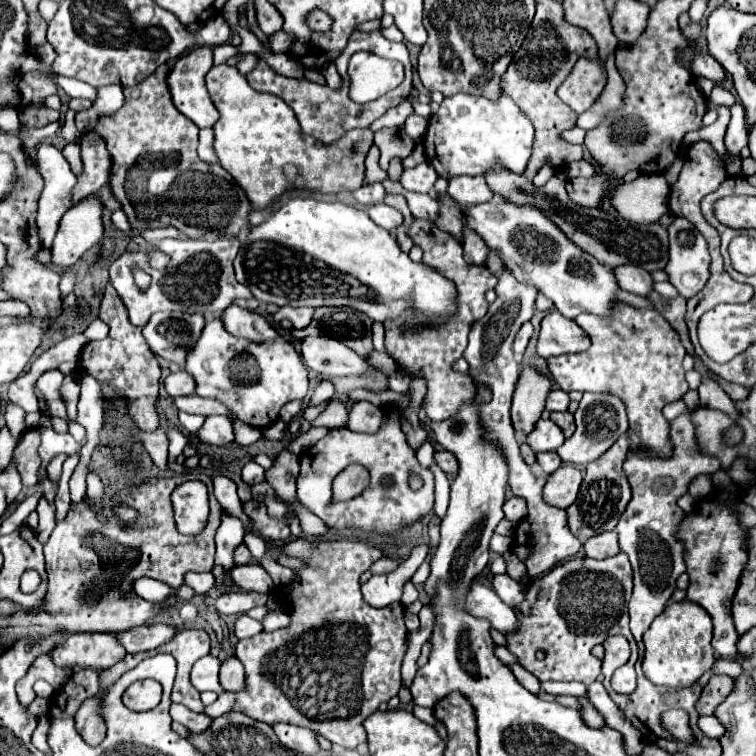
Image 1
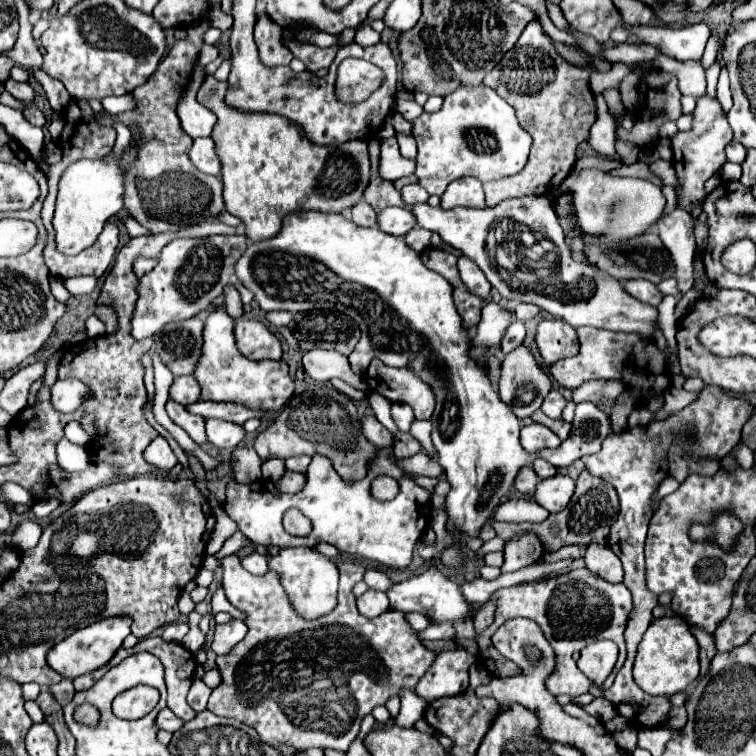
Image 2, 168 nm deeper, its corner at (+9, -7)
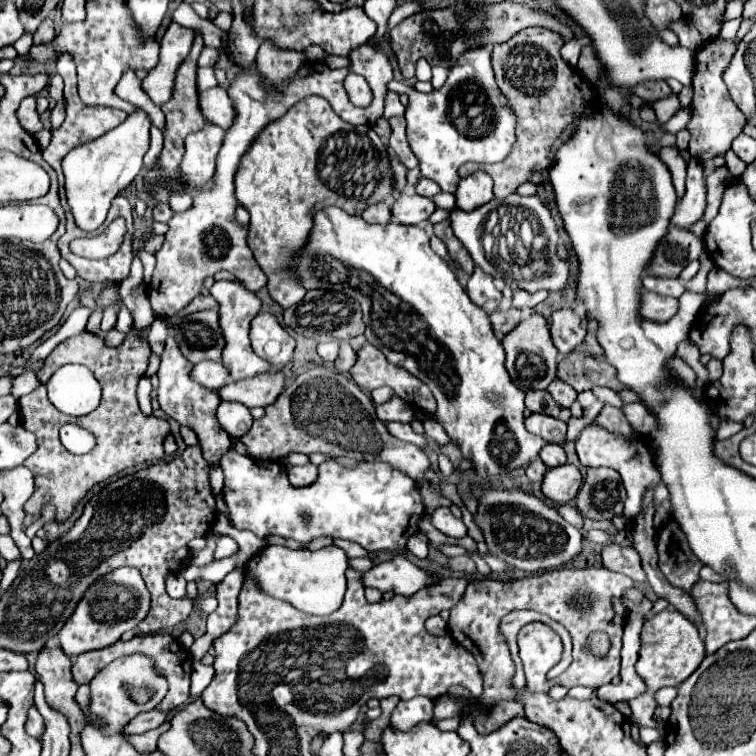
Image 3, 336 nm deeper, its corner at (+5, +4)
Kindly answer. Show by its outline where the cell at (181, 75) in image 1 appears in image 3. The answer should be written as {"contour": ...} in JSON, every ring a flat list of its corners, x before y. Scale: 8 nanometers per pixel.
{"contour":[[212,87,200,93,200,109,210,123,216,123,224,131,232,127,232,121,236,117,232,99,228,97,228,93,222,87]]}

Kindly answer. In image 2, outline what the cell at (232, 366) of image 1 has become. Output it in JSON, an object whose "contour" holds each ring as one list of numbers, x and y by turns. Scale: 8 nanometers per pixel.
{"contour":[[218,308,212,312,204,324,204,344,200,360,194,368,194,378,198,380,202,400,212,402,234,402,244,404,252,410,272,410,278,412,294,396,294,378,290,376,290,366,286,360,248,360,240,356,234,344,234,320]]}

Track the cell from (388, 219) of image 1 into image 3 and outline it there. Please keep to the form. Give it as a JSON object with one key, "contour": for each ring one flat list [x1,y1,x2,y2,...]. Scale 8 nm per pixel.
{"contour":[[400,195,396,203,392,205,392,217,398,223,404,225,418,225,428,221,428,217,434,213,436,205,432,199,422,197,422,195]]}

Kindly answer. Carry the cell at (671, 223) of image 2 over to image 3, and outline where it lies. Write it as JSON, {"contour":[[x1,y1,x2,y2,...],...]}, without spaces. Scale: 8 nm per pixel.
{"contour":[[690,157,686,175,686,195,682,197,682,201,678,201,672,223,676,223,680,229,688,229,704,215,704,209,706,209,704,163,700,163,698,157]]}

